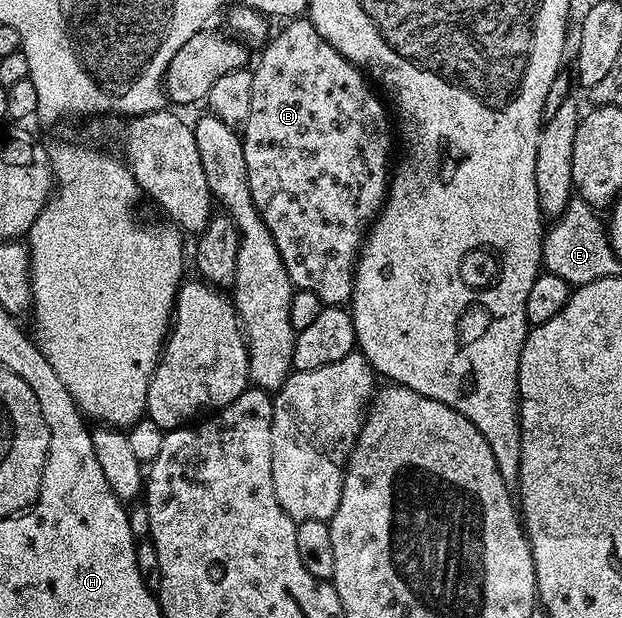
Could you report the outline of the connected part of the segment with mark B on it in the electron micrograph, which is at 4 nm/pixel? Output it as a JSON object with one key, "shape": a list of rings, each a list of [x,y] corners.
{"shape":[[[293,18],[286,24],[289,25],[278,36],[276,33],[260,49],[261,61],[258,62],[257,68],[252,69],[251,114],[247,114],[247,122],[240,133],[243,158],[247,162],[247,182],[251,186],[251,198],[267,230],[271,232],[275,246],[279,248],[279,258],[283,258],[283,266],[287,268],[287,278],[291,278],[294,289],[302,288],[319,294],[322,305],[345,306],[353,299],[353,270],[367,229],[376,220],[382,204],[385,203],[385,194],[389,190],[391,175],[389,151],[393,148],[393,136],[389,133],[390,113],[387,108],[385,113],[380,98],[373,93],[374,85],[367,79],[366,73],[347,58],[343,58],[343,54],[339,54],[339,50],[335,50],[335,46],[331,46],[328,40],[324,40],[308,18]]]}

